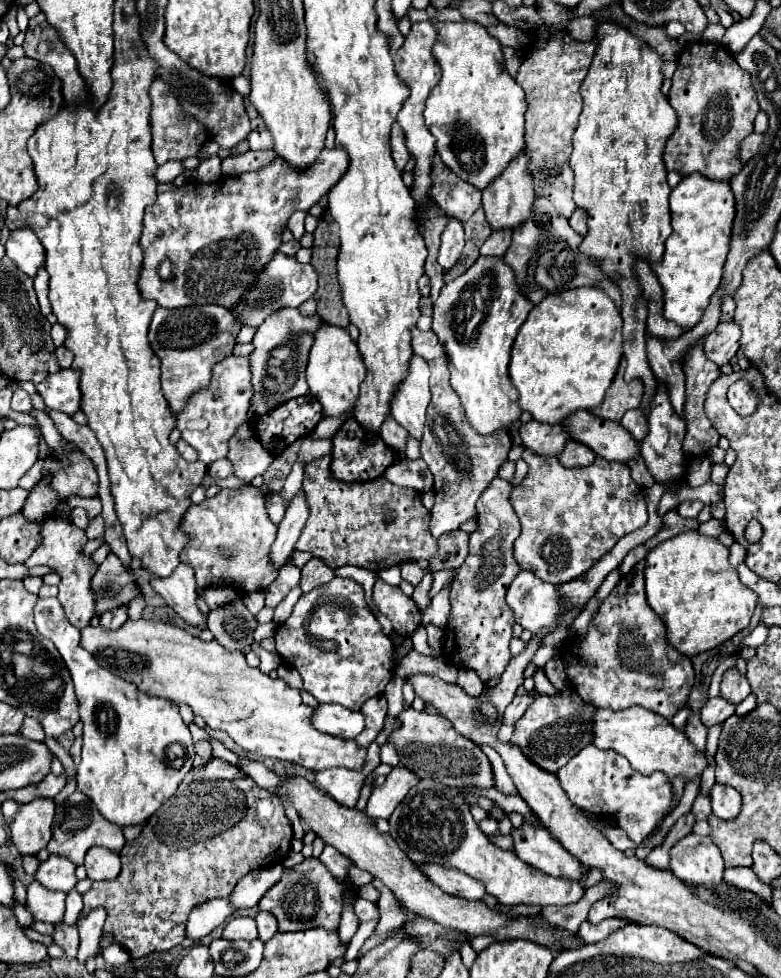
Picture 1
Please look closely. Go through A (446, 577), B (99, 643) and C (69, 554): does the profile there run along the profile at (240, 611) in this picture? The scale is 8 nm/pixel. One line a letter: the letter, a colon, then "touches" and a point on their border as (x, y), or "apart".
A: apart
B: touches (225, 648)
C: apart

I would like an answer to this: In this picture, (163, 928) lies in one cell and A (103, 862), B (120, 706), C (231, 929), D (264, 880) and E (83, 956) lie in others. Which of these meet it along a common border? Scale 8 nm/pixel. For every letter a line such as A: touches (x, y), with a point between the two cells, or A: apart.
A: touches (116, 875)
B: touches (170, 797)
C: apart
D: touches (251, 872)
E: touches (104, 919)

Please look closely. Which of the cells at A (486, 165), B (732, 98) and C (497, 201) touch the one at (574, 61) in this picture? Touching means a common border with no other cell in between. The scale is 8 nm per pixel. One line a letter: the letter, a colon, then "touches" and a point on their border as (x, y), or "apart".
A: touches (526, 109)
B: apart
C: touches (530, 171)

